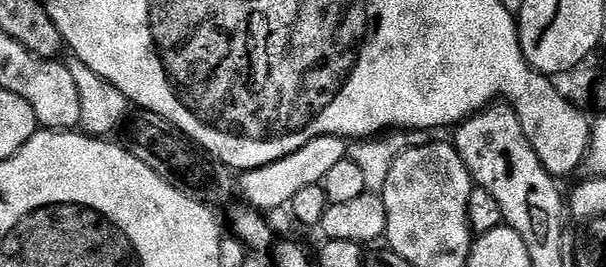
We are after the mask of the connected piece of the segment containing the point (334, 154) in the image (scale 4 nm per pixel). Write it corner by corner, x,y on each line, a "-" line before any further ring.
320,136
316,140
304,144
304,148
300,148
272,164
261,166
258,170
245,171
239,177
242,179
238,182
238,190
242,193
241,201
259,212
271,212
270,210
278,210
281,206
282,209
289,207
292,196
296,196
296,192
322,183
330,169
347,157
347,139
336,136

